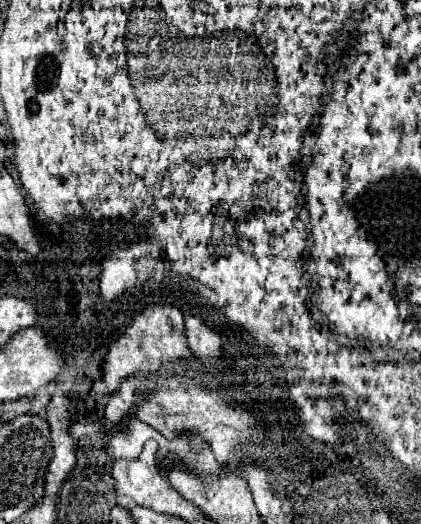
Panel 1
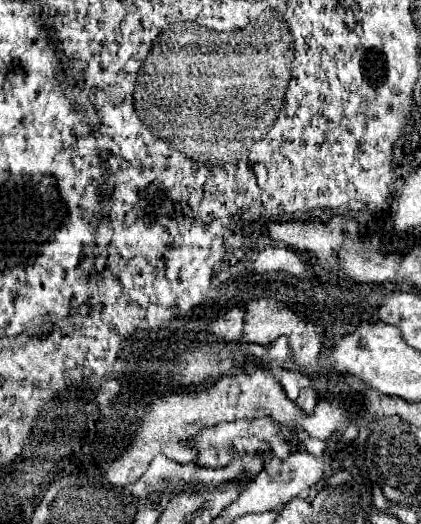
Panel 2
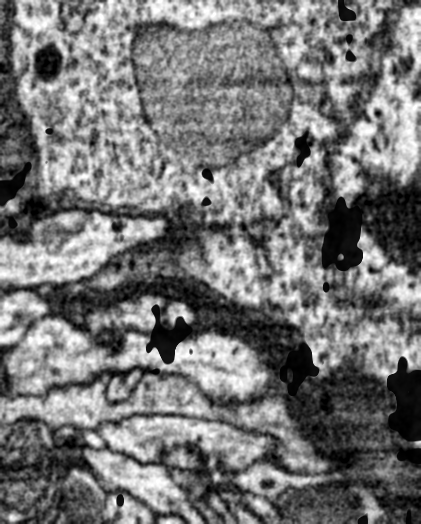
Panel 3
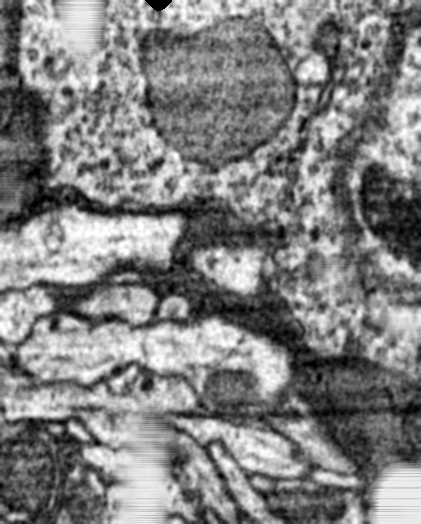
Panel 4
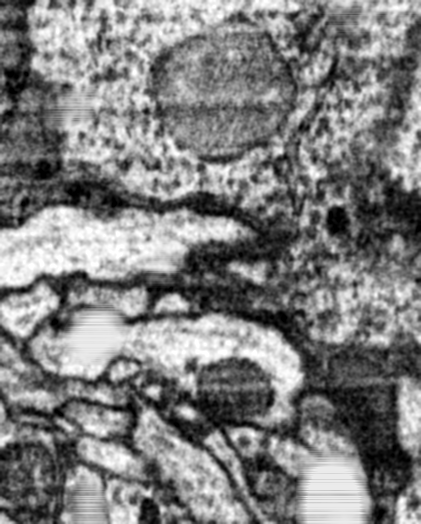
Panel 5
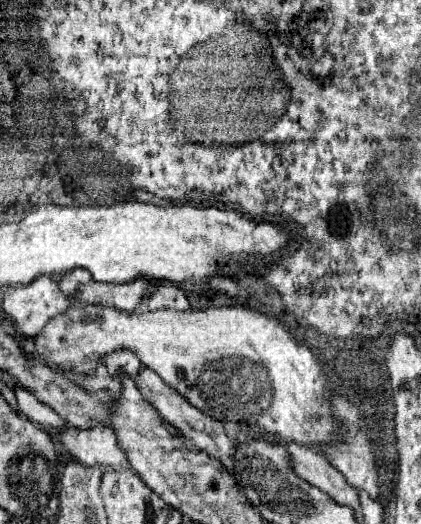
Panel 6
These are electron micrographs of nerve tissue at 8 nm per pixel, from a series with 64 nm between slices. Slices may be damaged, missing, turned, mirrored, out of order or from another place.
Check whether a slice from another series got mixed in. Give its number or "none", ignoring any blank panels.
none

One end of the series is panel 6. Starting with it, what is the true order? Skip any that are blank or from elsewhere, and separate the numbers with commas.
6, 5, 4, 3, 2, 1

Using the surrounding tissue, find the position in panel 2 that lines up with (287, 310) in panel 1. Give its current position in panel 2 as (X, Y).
(133, 310)

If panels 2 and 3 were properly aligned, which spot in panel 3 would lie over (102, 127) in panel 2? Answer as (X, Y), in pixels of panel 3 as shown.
(318, 127)

